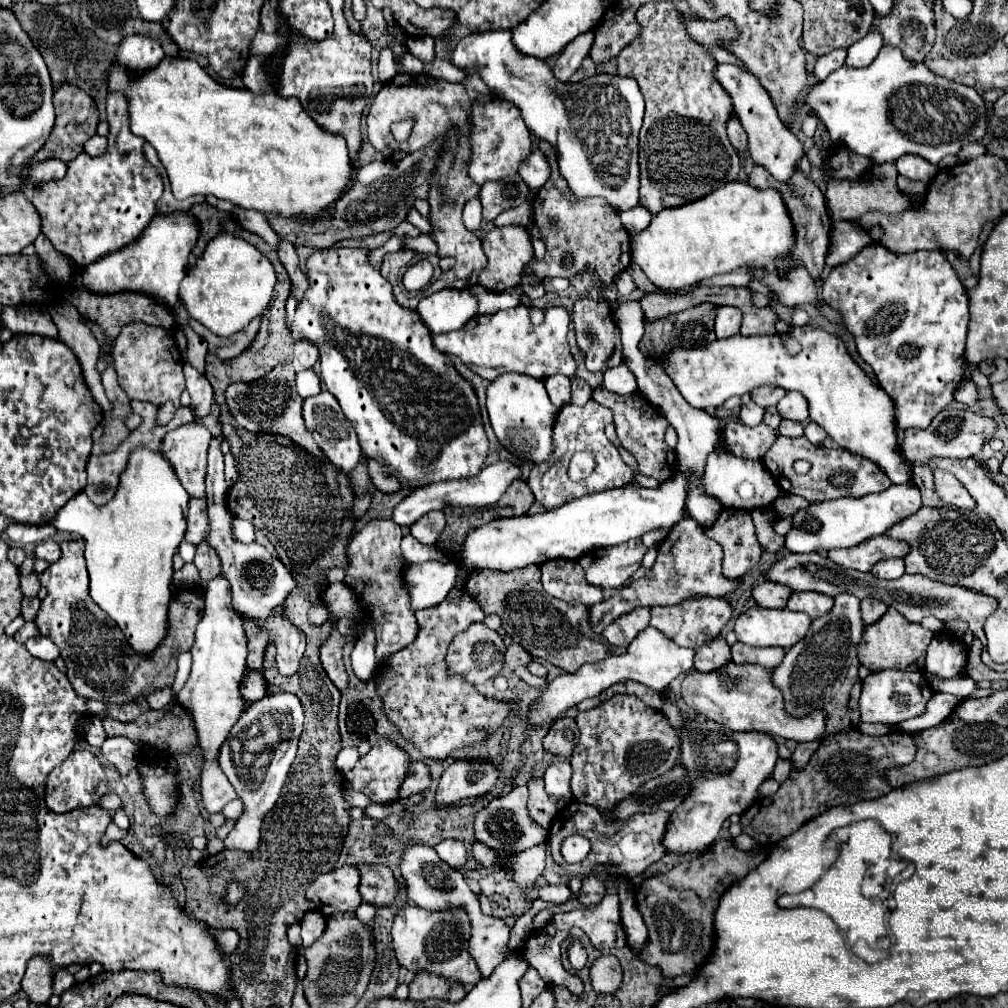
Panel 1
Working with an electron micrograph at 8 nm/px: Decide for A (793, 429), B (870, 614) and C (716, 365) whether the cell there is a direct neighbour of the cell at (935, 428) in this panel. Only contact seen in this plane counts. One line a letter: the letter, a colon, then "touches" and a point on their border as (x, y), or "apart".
A: apart
B: apart
C: touches (905, 457)

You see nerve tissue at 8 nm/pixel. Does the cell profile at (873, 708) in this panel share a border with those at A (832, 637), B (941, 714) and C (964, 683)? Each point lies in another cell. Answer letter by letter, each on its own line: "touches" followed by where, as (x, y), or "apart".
A: touches (858, 702)
B: touches (919, 714)
C: touches (930, 686)

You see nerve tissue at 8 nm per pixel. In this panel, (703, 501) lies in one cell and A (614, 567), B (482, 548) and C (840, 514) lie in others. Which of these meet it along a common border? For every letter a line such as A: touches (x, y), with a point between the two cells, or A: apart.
A: apart
B: touches (686, 498)
C: apart

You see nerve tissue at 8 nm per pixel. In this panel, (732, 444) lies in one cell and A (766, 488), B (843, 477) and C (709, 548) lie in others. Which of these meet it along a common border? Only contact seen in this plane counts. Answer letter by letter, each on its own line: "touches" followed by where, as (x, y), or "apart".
A: touches (738, 455)
B: touches (770, 447)
C: apart

